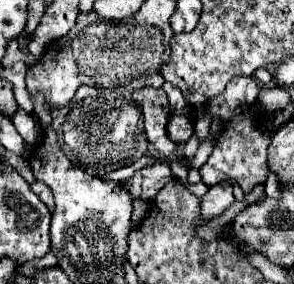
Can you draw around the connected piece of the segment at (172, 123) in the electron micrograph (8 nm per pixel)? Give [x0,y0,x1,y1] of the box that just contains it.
[168,115,192,143]

